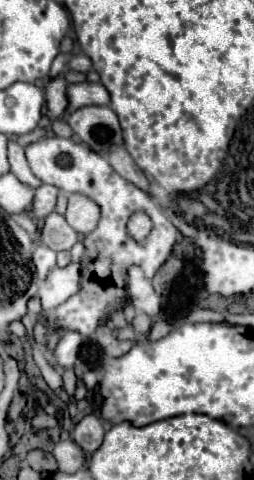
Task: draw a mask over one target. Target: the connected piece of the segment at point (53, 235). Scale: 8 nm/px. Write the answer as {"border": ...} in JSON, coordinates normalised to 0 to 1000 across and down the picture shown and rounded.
{"border":[[[201,442],[177,463],[169,463],[169,475],[154,483],[161,492],[161,504],[217,521],[217,525],[240,525],[240,521],[280,521],[280,513],[311,500],[311,488],[256,463],[256,454],[224,442]]]}

